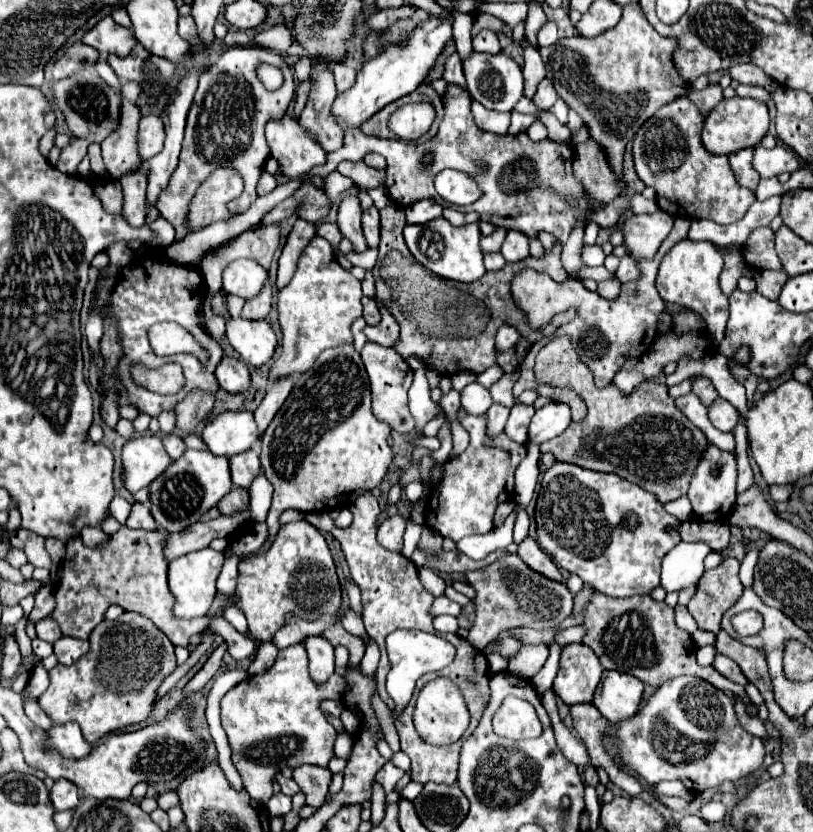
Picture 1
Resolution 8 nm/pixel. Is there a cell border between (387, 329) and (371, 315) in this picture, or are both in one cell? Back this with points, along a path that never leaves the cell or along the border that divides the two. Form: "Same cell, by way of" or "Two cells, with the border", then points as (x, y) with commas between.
Two cells, with the border (368, 325), (375, 326), (376, 324), (380, 323), (380, 305)

